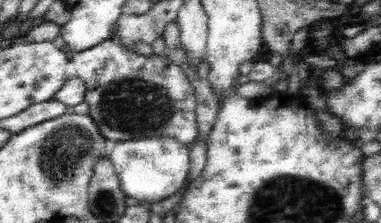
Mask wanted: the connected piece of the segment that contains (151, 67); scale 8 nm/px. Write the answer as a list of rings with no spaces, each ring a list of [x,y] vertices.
[[[107,38],[85,51],[71,55],[77,78],[86,84],[85,103],[105,138],[118,141],[169,136],[191,145],[198,134],[196,97],[183,69],[167,55],[131,53],[118,41]]]

